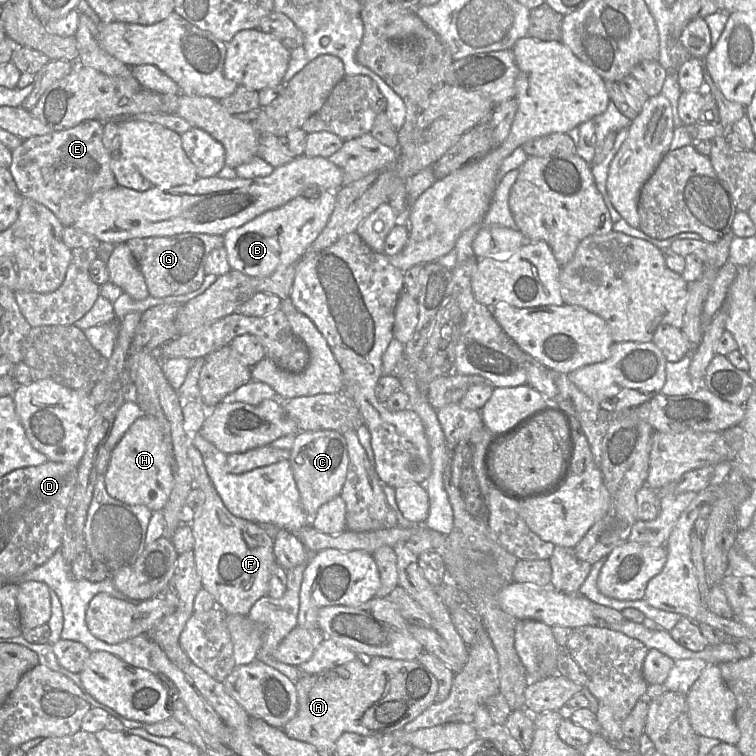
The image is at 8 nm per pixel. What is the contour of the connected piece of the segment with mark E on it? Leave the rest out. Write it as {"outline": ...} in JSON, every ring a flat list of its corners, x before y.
{"outline":[[89,120,67,130,52,131,33,136,12,150,12,163,8,168,24,198,30,198,51,210,64,227,73,226,80,207,95,192,117,186,111,170,112,155,103,144,104,122]]}

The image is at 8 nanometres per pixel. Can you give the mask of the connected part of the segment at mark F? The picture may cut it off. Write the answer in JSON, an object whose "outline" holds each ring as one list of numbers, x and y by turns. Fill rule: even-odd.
{"outline":[[192,444,188,446,188,457,192,465,195,487,200,488,205,500,196,511,191,523,194,536,194,558,201,577,202,587,215,599,216,606,226,614,248,615,253,604,269,591,270,578,276,565,274,539,257,522,234,516,223,504,205,468,200,451]]}

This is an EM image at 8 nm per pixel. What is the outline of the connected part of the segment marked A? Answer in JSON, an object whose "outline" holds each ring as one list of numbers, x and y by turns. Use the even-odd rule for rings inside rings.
{"outline":[[357,656,331,669,304,674,295,687,298,710,282,730,291,739,311,744,320,754,329,754,344,732,381,737,403,729,435,703,438,681,417,659]]}

